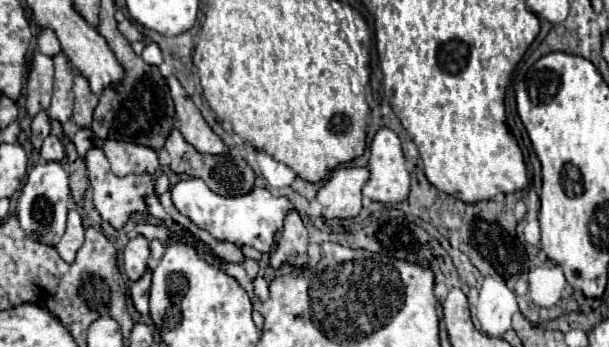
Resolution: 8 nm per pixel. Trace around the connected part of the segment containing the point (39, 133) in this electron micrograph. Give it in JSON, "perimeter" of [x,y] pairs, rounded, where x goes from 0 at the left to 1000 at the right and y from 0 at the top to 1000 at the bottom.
{"perimeter":[[[66,320],[66,326],[56,337],[56,349],[53,349],[53,389],[49,389],[53,424],[56,424],[56,429],[66,429],[72,395],[79,395],[79,389],[82,389],[82,343],[79,343],[76,320]]]}

